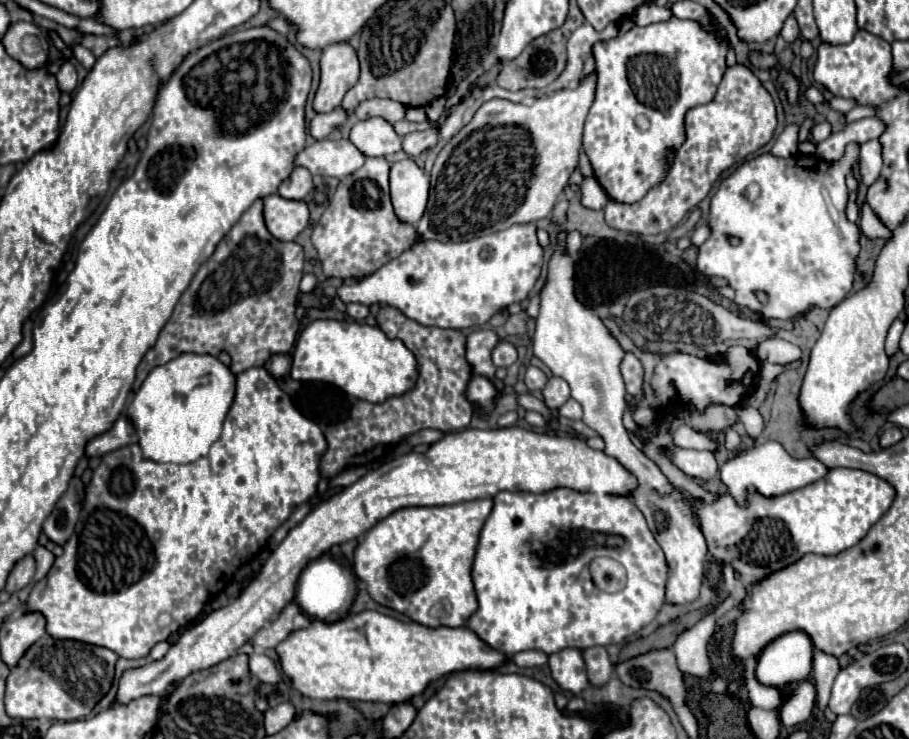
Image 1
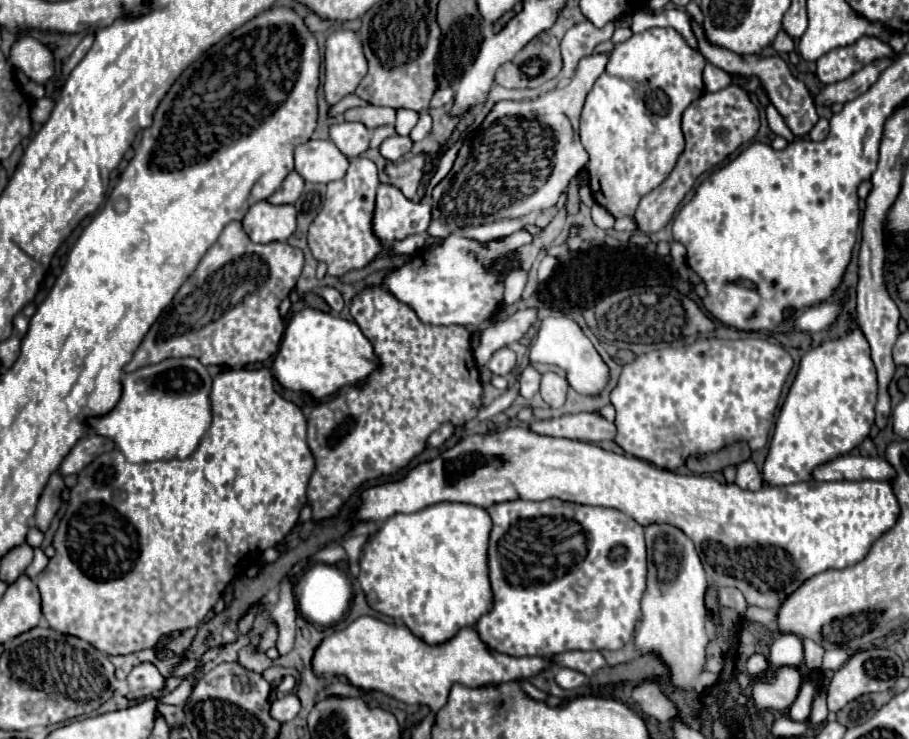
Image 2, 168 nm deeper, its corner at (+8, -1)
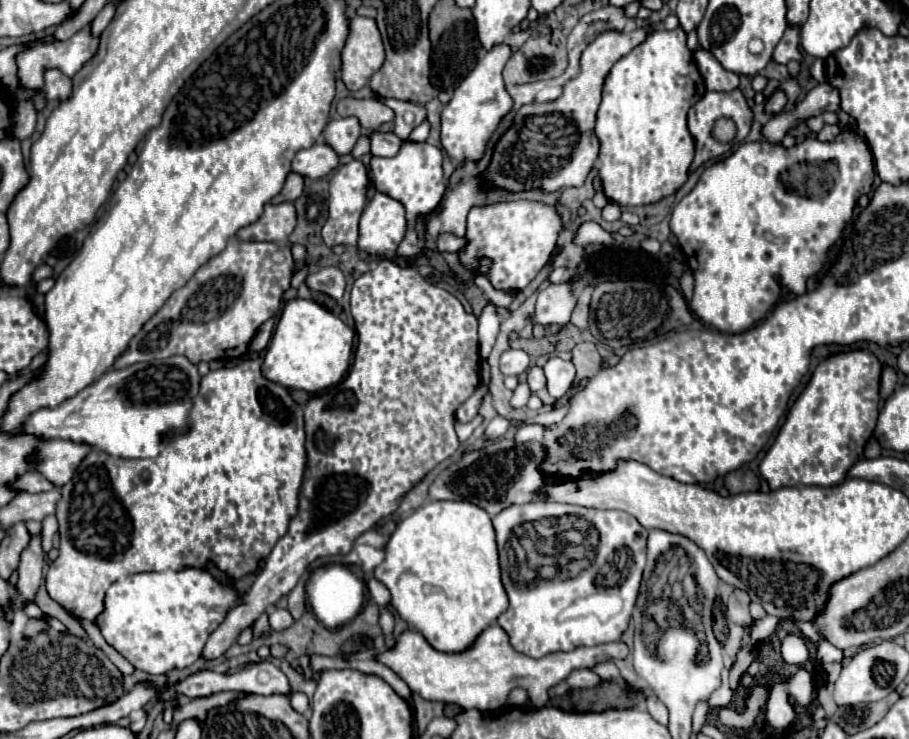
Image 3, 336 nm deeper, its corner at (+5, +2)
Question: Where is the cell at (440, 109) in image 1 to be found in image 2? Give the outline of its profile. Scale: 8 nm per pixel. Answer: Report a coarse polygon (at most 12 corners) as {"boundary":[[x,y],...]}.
{"boundary":[[425,111],[419,113],[417,125],[409,137],[421,141],[431,131],[431,117]]}

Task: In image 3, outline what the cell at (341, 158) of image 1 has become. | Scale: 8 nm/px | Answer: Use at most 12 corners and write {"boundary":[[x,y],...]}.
{"boundary":[[326,142],[298,150],[292,170],[324,178],[340,164]]}

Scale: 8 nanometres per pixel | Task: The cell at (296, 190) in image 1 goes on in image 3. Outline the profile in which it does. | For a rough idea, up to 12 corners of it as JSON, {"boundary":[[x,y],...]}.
{"boundary":[[290,172],[272,204],[294,202],[302,196],[304,178]]}

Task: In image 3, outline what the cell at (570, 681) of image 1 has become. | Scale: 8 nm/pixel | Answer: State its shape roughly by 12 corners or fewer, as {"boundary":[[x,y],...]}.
{"boundary":[[574,670],[566,682],[572,688],[590,688],[600,678],[588,670]]}

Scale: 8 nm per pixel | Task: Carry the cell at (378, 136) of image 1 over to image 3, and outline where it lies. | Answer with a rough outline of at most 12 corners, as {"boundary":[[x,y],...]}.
{"boundary":[[336,118],[324,128],[326,144],[350,154],[362,126],[358,118]]}

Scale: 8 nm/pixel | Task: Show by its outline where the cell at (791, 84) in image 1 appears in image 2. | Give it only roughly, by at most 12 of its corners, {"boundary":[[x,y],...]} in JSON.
{"boundary":[[693,23],[699,51],[715,67],[757,75],[793,135],[819,115],[805,83],[779,55],[737,55],[711,45]]}

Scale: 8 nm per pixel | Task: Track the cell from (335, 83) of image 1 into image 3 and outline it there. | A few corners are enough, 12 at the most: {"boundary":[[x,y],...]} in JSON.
{"boundary":[[372,18],[350,20],[342,82],[360,90],[384,62]]}

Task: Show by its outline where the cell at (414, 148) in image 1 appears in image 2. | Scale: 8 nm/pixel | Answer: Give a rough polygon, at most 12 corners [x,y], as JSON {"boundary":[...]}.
{"boundary":[[387,137],[379,153],[399,161],[413,147],[409,137]]}

